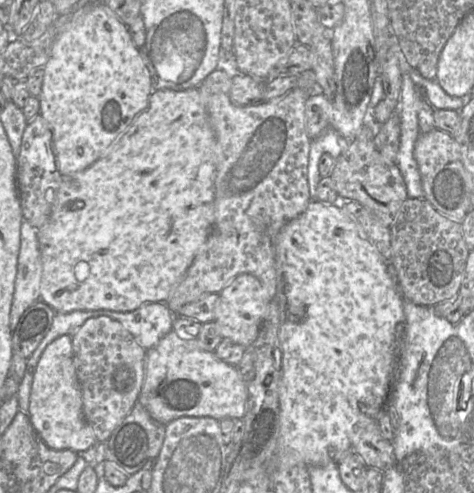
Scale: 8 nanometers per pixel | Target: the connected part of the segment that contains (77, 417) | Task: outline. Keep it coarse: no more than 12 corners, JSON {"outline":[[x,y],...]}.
{"outline":[[72,336],[43,351],[28,416],[51,449],[98,443],[83,412]]}

